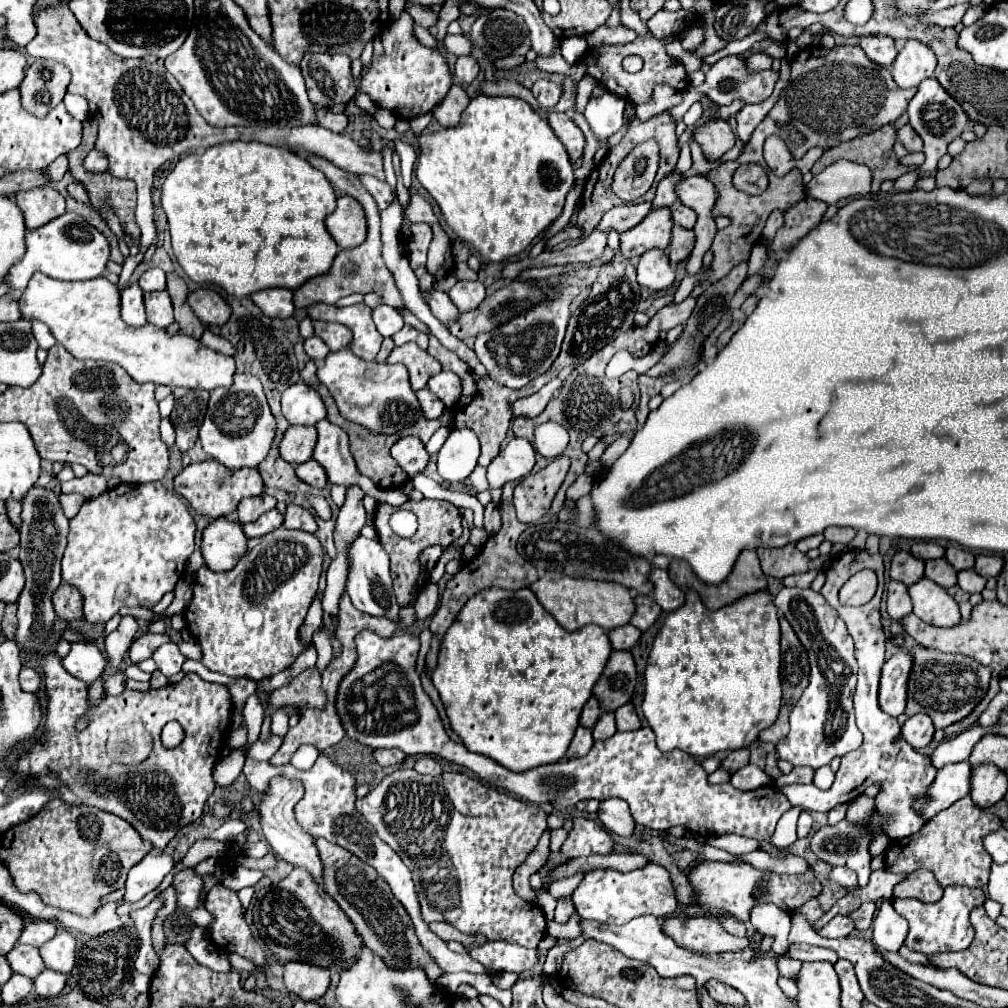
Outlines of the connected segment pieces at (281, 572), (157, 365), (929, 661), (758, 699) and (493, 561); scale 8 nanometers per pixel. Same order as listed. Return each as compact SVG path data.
M285 526L261 536L261 538L253 538L249 540L249 550L247 554L241 558L241 562L229 570L229 572L213 572L209 570L207 566L199 568L197 576L195 576L195 594L193 594L193 600L191 604L187 606L187 630L191 632L191 636L201 644L203 648L203 664L213 670L213 672L219 672L219 674L227 674L227 676L237 676L237 678L251 678L255 682L267 678L267 676L273 676L285 668L289 668L295 658L305 652L305 644L301 642L299 638L299 626L303 624L305 616L307 616L307 610L317 594L317 584L319 584L319 578L321 578L321 572L323 572L323 558L325 558L325 550L321 546L321 542L317 540L315 534L309 534L309 532L303 532L303 530L287 530Z
M37 272L23 292L19 308L25 320L45 322L57 342L63 344L75 358L115 362L135 382L153 382L171 388L183 386L193 390L215 390L219 386L231 386L235 374L235 360L231 356L203 346L193 336L181 332L171 336L165 328L157 328L153 324L139 328L125 326L119 298L119 288L107 278L63 282Z
M915 646L911 656L913 668L909 674L909 696L905 710L907 716L927 712L933 718L935 728L947 728L967 718L989 690L989 668L981 666L975 658L963 658L963 654L945 654L923 646Z
M685 590L685 602L683 606L679 606L679 610L671 612L665 620L663 626L659 628L655 640L653 640L653 648L649 652L647 658L647 666L645 666L645 698L643 698L643 714L649 722L649 726L653 728L655 736L657 736L657 746L663 752L669 750L683 750L691 756L713 756L717 752L723 750L737 750L737 748L745 748L749 746L753 740L757 740L759 732L769 728L779 714L779 706L781 706L781 648L780 648L780 624L779 616L777 616L777 608L773 604L773 596L769 590L761 590L761 592L753 592L753 594L745 594L745 598L739 598L737 602L731 602L729 606L723 606L721 610L707 610L703 606L703 602L699 600L699 594L695 590Z
M509 482L509 484L505 484L501 488L503 494L501 494L501 502L499 502L499 512L501 512L501 528L499 528L499 532L487 540L487 544L483 546L483 550L473 560L465 562L465 566L461 568L461 572L457 572L449 580L449 584L447 584L447 588L443 592L441 604L437 608L437 612L433 614L433 620L431 620L431 626L429 626L431 632L435 632L441 640L443 640L443 634L447 632L447 628L453 624L455 616L459 614L459 610L465 606L465 602L473 594L477 594L479 590L483 590L487 586L499 586L499 588L505 588L505 590L519 590L519 588L525 588L525 586L533 584L539 578L537 570L533 570L533 568L529 570L527 562L515 550L517 538L521 536L521 532L525 530L526 525L517 522L513 504L507 504L513 498L513 488L515 488L515 482Z

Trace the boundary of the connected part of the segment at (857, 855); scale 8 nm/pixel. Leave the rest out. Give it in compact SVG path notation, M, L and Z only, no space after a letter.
M873 810L871 818L867 824L859 826L859 824L853 824L849 820L841 820L839 824L835 826L823 826L819 828L813 838L811 838L811 852L821 858L823 862L827 862L829 866L847 866L847 868L853 868L859 876L859 886L865 886L865 882L869 880L869 874L871 874L871 854L869 854L869 846L871 842L875 840L877 834L883 834L883 824L885 824L885 818L881 818L881 814L877 814Z

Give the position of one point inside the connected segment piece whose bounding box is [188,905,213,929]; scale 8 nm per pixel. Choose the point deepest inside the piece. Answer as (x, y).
(200, 916)

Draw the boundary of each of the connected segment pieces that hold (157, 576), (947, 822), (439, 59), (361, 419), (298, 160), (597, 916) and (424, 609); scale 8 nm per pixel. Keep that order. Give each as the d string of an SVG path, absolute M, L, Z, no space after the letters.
M149 482L149 484L119 484L117 488L111 488L107 490L105 494L101 494L99 498L91 498L87 500L79 514L71 520L71 530L69 530L69 540L67 540L67 548L65 548L65 554L63 554L63 582L71 584L71 586L77 586L81 596L83 596L83 614L87 618L87 622L91 624L105 624L107 620L111 620L119 608L123 606L141 606L141 608L153 608L167 592L171 592L177 584L177 580L181 578L183 570L185 570L185 562L187 558L191 556L193 552L193 538L195 538L195 522L193 522L193 516L189 514L187 506L181 502L181 498L175 494L175 492L169 492L161 482Z
M969 796L953 802L947 810L939 812L935 818L925 822L925 826L913 834L907 840L907 846L901 848L901 852L893 852L893 844L887 848L887 870L891 872L905 872L911 874L919 868L927 868L929 872L935 874L937 882L945 888L949 884L965 884L965 886L977 886L983 888L987 886L989 880L989 870L991 870L991 856L983 848L983 836L1001 828L1001 820L991 814L981 810L979 806L973 804Z
M403 12L401 18L385 30L383 50L383 56L373 58L357 80L359 92L365 92L379 108L391 110L403 120L431 112L453 84L453 76L443 52L439 48L419 44L413 34L413 18L407 12Z
M349 348L331 352L323 364L317 368L317 378L325 384L337 402L343 418L365 426L367 430L379 434L399 434L399 436L419 436L427 442L433 432L441 426L453 426L454 414L441 415L435 420L425 420L417 404L415 392L409 384L409 374L403 364L379 364L375 360L367 362L353 354Z
M241 140L223 142L223 144L207 148L203 154L191 154L191 156L181 158L177 162L177 166L167 174L165 184L163 184L163 192L161 192L161 204L163 204L163 210L165 210L167 220L169 220L173 252L175 252L177 262L185 270L185 274L193 282L199 282L199 284L203 284L203 282L217 284L227 294L231 294L235 298L245 298L245 296L251 296L253 292L265 290L265 288L297 290L297 286L303 286L309 278L329 274L333 258L339 252L339 246L333 240L333 236L329 234L329 230L325 228L325 216L335 210L335 200L337 200L335 190L329 184L329 180L325 178L325 174L321 174L321 170L313 168L305 158L293 154L291 150L287 150L283 146L271 146L271 144L261 144L261 142L241 142Z
M653 862L633 872L617 872L613 868L589 870L577 890L571 894L571 898L579 916L605 924L625 924L643 914L667 918L673 916L677 908L677 894L669 872Z
M429 584L417 596L417 602L415 602L417 614L433 614L435 608L437 608L437 600L439 600L439 586L437 584Z

